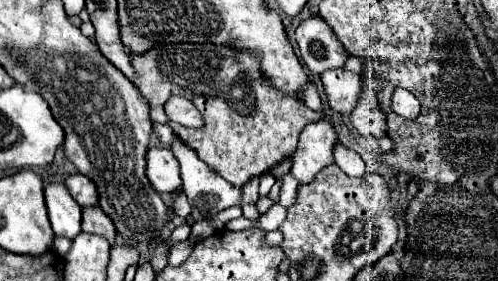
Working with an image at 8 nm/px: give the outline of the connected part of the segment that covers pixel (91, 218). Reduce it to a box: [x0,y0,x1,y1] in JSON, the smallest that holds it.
[82,206,116,246]

